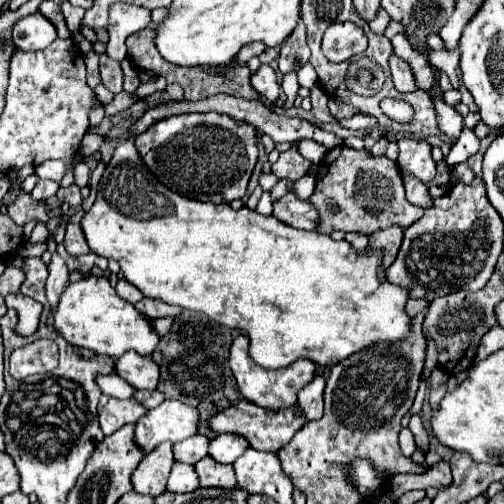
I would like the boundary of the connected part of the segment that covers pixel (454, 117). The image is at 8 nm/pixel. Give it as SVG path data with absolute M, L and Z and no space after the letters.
M435 102L435 110L437 110L439 128L441 128L445 134L457 138L459 132L461 132L463 116L461 116L455 108L451 108L449 104L445 104L445 102Z

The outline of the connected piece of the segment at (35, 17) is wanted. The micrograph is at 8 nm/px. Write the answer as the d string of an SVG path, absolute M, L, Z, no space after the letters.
M29 14L13 26L13 42L21 50L45 50L57 38L55 26L41 14Z

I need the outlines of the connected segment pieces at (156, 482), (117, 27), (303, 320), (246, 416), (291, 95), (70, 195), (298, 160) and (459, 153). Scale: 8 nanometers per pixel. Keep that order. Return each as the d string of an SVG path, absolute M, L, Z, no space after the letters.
M161 442L153 452L145 454L139 462L137 470L133 472L131 480L135 486L135 492L157 496L165 492L169 470L173 468L173 442Z
M125 2L113 4L109 10L109 44L105 54L115 62L123 62L127 58L125 48L127 36L147 28L149 24L151 24L151 10Z
M131 138L117 146L117 150L115 150L111 162L107 164L105 174L103 174L103 178L99 182L97 200L91 206L91 210L83 216L81 226L83 226L83 234L87 238L87 244L89 244L91 252L95 252L95 254L99 254L103 258L115 258L119 262L123 274L125 274L125 280L131 282L133 286L137 286L145 296L159 298L159 300L163 300L167 304L175 304L175 306L181 306L181 308L187 308L187 310L195 310L195 312L207 314L209 318L213 318L221 326L237 328L243 334L247 334L249 340L251 340L251 346L249 346L251 358L259 366L263 366L267 370L285 368L285 366L289 366L291 362L295 362L299 358L309 358L311 362L315 362L321 368L333 368L337 362L343 362L351 354L361 352L361 350L365 350L369 346L403 342L405 336L411 330L411 316L405 310L407 300L409 300L409 288L393 286L385 278L385 268L381 266L381 262L383 262L381 250L355 250L353 244L349 244L347 240L335 242L331 236L325 236L325 234L319 234L319 232L297 230L293 226L277 222L277 218L273 218L273 216L261 216L259 212L249 210L247 206L243 206L241 210L233 210L229 204L197 202L197 200L183 198L183 196L171 192L169 188L165 188L153 174L149 174L149 168L143 164L141 156L137 154Z
M241 400L239 404L219 412L215 418L211 418L211 430L215 430L217 434L223 434L223 432L239 434L239 436L247 438L253 448L263 450L263 452L279 452L295 436L295 432L301 430L301 426L305 426L305 422L307 422L307 418L297 408L287 408L287 410L283 408L283 410L273 412L267 408L261 408L253 402Z
M290 72L284 75L281 87L286 95L286 101L283 105L283 108L287 110L293 107L294 100L300 87L297 79L297 73Z
M72 184L66 188L60 187L56 193L56 197L62 197L62 200L67 201L70 207L79 206L83 201L80 188L76 184Z
M295 146L287 152L283 152L279 156L279 160L273 164L273 174L277 174L279 178L289 178L289 182L295 182L299 180L301 176L305 176L311 168L311 162L305 160L297 150Z
M464 126L457 143L451 148L446 157L448 166L466 162L466 160L476 154L480 148L479 139L474 132Z

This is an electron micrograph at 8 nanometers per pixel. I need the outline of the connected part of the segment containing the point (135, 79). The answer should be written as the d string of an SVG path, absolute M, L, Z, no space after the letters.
M125 60L123 64L121 64L121 68L123 68L123 72L125 72L125 92L129 92L129 94L133 94L135 90L137 90L137 86L141 84L141 80L139 80L139 72L133 68L133 64L129 64L129 60Z

